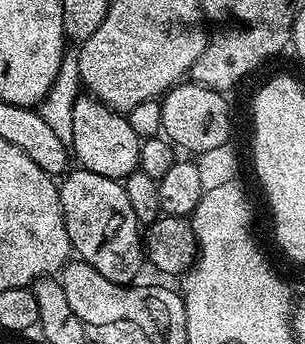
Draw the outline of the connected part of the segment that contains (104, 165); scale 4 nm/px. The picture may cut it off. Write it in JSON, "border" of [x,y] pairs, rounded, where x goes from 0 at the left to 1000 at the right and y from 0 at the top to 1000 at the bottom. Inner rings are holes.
{"border":[[[266,273],[252,285],[236,323],[236,392],[233,442],[262,485],[400,529],[452,497],[466,398],[430,378],[420,334],[354,314],[308,279]]]}

